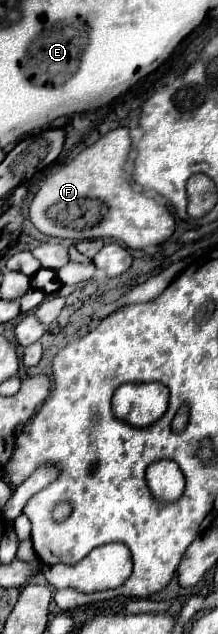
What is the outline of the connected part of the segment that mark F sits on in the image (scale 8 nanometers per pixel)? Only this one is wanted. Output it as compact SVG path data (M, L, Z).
M115 128L93 146L81 150L69 164L47 176L43 188L29 206L29 218L47 236L71 234L71 240L115 238L129 248L163 244L175 230L171 210L143 192L133 192L125 178L125 162L131 150L129 128Z

